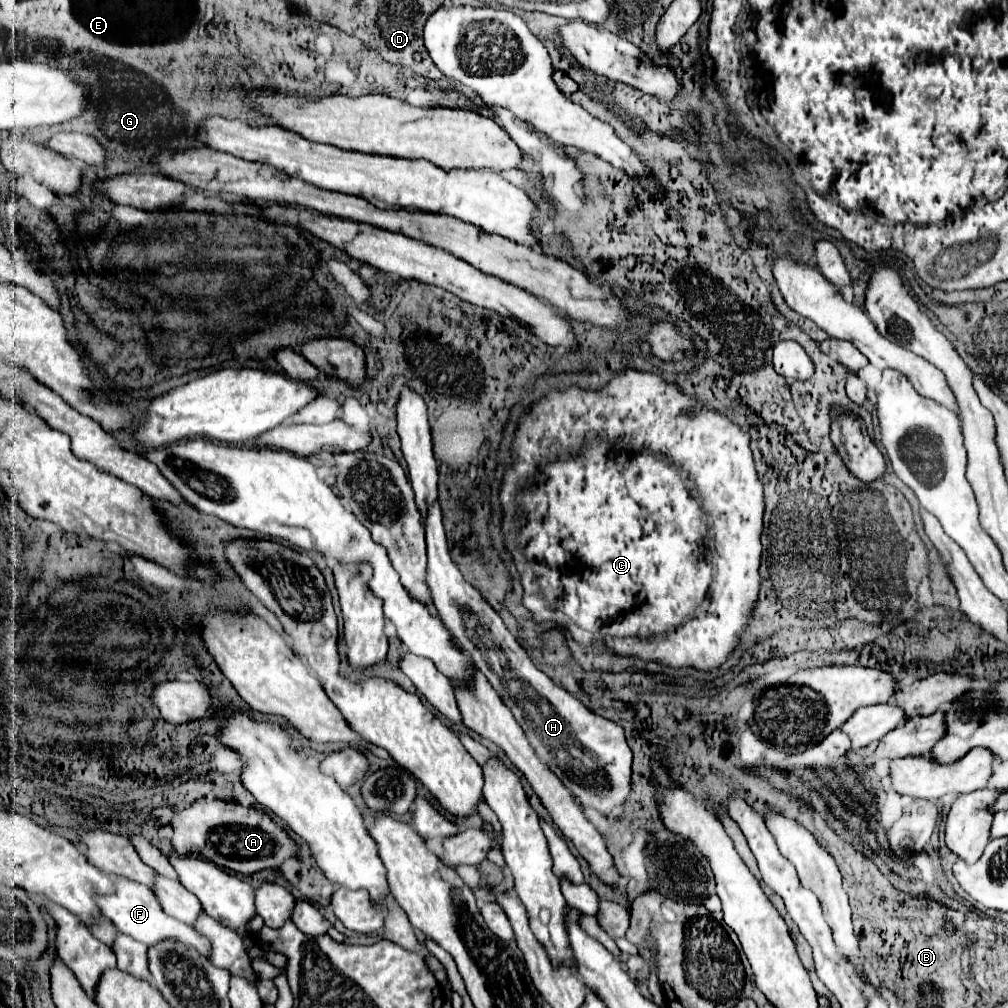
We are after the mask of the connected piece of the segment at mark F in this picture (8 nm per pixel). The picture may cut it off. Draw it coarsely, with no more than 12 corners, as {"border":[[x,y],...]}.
{"border":[[120,879],[98,897],[120,933],[148,947],[172,939],[210,959],[210,941],[166,915],[144,885]]}

